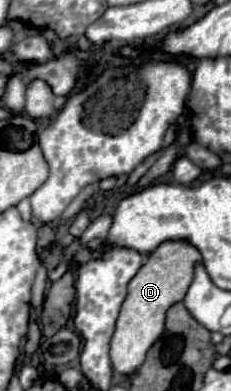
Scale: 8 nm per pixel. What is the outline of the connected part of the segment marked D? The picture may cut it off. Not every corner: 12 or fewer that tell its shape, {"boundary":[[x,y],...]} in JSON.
{"boundary":[[167,240],[129,282],[109,350],[133,374],[201,252]]}

